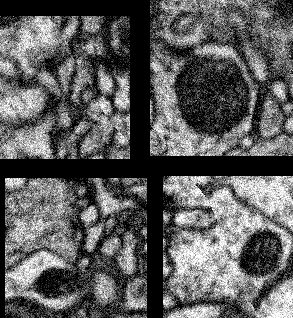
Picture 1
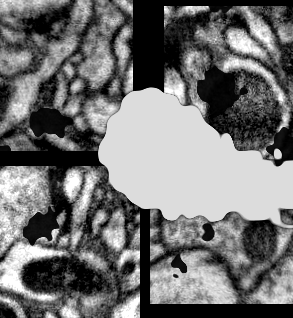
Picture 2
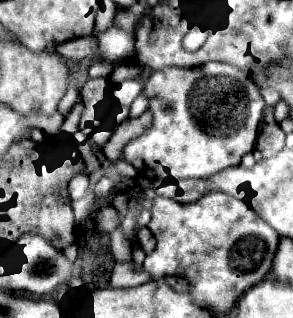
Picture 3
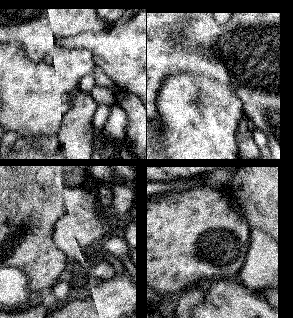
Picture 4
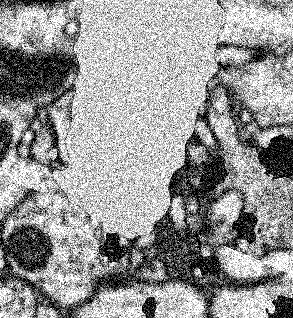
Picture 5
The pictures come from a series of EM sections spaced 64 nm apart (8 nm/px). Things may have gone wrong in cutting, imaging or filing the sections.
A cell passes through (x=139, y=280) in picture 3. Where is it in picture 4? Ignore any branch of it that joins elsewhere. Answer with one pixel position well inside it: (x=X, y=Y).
(x=104, y=269)

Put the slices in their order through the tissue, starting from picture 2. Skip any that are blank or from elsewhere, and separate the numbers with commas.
2, 1, 3, 5, 4

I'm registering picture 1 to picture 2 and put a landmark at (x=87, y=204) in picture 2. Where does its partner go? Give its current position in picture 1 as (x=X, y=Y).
(x=100, y=231)

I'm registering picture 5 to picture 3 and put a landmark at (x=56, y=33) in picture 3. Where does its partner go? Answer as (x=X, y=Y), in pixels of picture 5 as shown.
(x=255, y=41)

